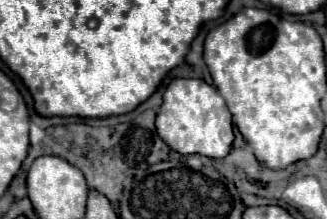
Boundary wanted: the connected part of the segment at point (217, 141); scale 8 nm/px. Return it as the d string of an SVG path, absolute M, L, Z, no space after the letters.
M175 79L169 83L163 105L157 113L159 137L177 153L191 155L199 153L205 157L225 157L235 139L231 113L219 95L219 91L201 79Z

